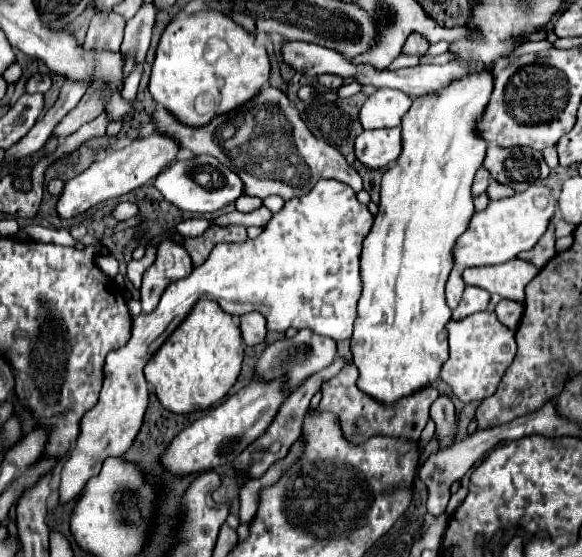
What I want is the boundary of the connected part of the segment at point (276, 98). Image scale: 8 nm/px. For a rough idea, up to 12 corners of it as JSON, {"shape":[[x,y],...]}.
{"shape":[[268,84],[200,128],[162,106],[158,130],[214,156],[244,194],[284,200],[322,178],[362,190]]}

